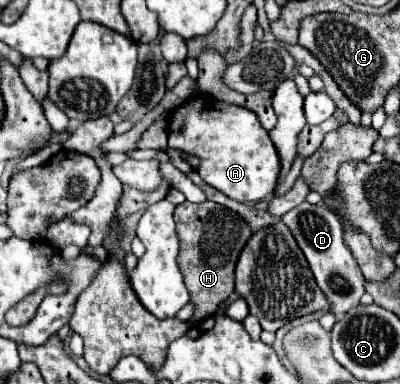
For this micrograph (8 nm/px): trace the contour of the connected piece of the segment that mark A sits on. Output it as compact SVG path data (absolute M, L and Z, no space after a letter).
M197 97L203 99L205 105L181 105L177 109L173 109L171 113L175 113L169 119L169 143L173 149L183 151L187 155L195 155L199 159L199 167L197 173L201 175L201 179L205 183L209 183L211 187L215 187L217 191L225 193L227 197L235 199L235 201L261 201L273 195L275 183L277 183L277 175L279 175L279 155L275 151L273 141L269 139L267 131L263 129L263 125L259 123L259 117L253 111L247 111L247 107L239 107L235 103L223 103L223 101L209 101L205 97Z

